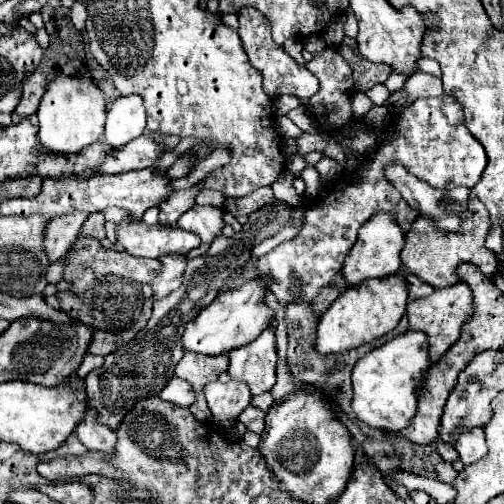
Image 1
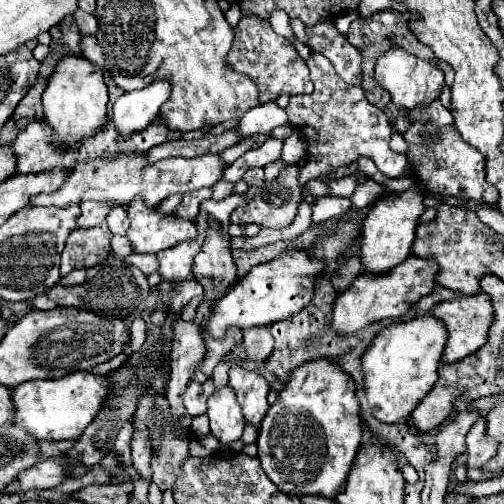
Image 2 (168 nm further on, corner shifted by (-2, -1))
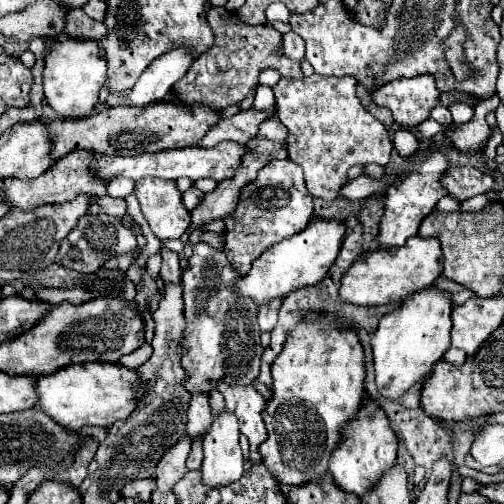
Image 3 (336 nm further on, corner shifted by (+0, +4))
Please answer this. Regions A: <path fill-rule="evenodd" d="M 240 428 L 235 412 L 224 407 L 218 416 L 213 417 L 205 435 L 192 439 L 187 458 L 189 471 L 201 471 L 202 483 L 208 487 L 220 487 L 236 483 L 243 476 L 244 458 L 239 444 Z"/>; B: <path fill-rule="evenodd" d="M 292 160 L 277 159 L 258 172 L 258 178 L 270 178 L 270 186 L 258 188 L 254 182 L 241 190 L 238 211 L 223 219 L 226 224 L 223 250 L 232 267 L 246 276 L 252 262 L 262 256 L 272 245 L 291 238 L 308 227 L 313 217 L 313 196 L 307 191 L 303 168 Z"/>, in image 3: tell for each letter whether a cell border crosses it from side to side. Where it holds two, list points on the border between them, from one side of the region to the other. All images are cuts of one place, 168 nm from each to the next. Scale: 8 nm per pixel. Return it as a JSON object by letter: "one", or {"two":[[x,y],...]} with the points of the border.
{"A":{"two":[[203,436],[202,453],[201,470]]},"B":"one"}

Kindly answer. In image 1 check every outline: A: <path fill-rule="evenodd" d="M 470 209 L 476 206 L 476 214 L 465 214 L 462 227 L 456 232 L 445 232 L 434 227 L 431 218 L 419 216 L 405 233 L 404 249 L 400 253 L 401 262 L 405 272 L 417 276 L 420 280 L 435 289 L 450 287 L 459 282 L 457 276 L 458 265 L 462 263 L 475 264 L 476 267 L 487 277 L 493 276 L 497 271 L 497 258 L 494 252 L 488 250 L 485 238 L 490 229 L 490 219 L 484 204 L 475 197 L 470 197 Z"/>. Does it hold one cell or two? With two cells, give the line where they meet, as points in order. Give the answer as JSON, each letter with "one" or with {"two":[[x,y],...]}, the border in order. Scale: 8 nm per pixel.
{"A":"one"}

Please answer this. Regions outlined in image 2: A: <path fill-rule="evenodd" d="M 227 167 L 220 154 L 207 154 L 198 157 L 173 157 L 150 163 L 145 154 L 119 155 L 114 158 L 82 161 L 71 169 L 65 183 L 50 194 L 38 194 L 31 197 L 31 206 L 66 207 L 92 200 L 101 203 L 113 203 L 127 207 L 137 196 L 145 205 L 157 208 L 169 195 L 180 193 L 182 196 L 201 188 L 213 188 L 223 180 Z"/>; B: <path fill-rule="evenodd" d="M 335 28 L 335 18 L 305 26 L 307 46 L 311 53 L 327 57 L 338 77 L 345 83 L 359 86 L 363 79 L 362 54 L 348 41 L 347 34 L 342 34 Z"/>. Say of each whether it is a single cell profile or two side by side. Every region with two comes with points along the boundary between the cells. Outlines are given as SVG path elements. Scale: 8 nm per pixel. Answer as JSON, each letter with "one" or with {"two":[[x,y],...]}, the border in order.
{"A":"one","B":"one"}

